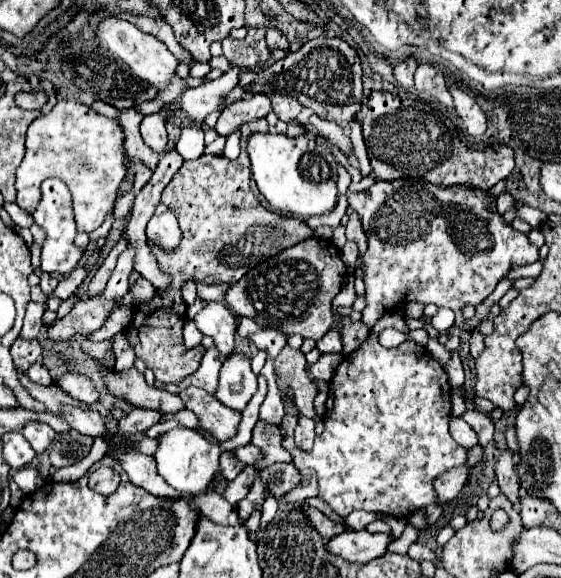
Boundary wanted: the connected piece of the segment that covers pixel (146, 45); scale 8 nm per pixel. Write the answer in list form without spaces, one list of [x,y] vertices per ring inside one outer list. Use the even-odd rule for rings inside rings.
[[[107,18],[107,20],[103,20],[99,24],[97,38],[101,38],[107,44],[109,52],[115,54],[117,58],[121,58],[131,68],[133,74],[137,74],[139,78],[151,82],[159,92],[163,92],[169,86],[171,78],[177,76],[179,60],[167,50],[167,46],[161,40],[157,40],[155,36],[141,32],[135,24],[131,24],[127,20],[119,20],[119,18]]]

